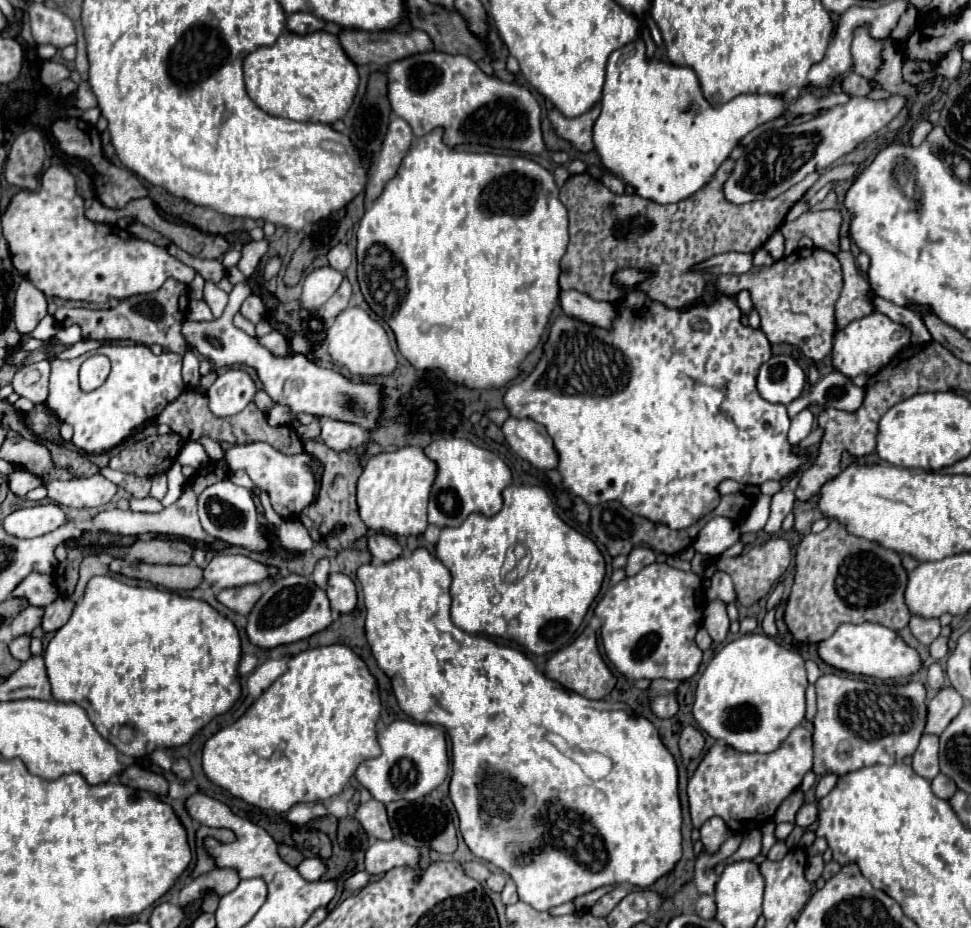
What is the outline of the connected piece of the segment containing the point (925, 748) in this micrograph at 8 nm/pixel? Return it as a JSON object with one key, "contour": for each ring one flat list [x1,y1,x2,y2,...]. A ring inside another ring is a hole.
{"contour":[[923,735,917,751,913,753,913,771,925,779,933,779,939,775,939,737,937,735]]}

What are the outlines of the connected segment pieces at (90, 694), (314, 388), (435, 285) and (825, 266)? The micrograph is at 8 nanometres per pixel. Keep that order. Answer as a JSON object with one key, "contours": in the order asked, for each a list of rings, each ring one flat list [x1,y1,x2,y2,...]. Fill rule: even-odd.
{"contours":[[[97,575,89,581,89,585,85,589,85,597,75,605,75,611,73,611,71,619,67,621,67,625,63,625,53,635,53,639,49,641,49,645,45,649,43,659,45,659,47,675,51,681,53,697,57,701,81,705,87,711,95,729,119,753,129,755,129,757,145,757,145,755,151,755,155,749,169,749,169,747,179,747,179,745,189,743,197,731,201,731,217,715,227,713,233,707,233,703,241,697,241,685,239,685,239,675,237,675,237,667,241,661,241,639,239,639,237,627,227,617,219,615,207,601,193,599,193,597,181,597,173,591,165,591,165,589,157,589,157,587,125,585,109,575]],[[239,283,231,291,229,303,219,319,215,319,211,323,185,321,183,337,187,339,187,343,193,345,205,359,209,359,213,363,213,369,231,367,235,363,255,369,255,373,263,385,263,391,271,397,273,403,287,405,291,409,293,417,299,413,307,413,313,417,325,417,329,413,329,419,355,423,367,433,379,429,377,419,383,413,383,399,385,399,383,387,377,383,353,383,351,379,343,377,341,373,327,369,327,367,319,367,317,363,313,363,311,359,307,359,305,355,299,355,299,353,285,355,285,357,273,355,269,349,265,349,259,343,259,337,251,337,233,325,235,309,241,307,245,295,251,295,251,289,249,289,249,285]],[[443,129,417,137,409,153,403,157,393,179,387,181,383,193,365,209,357,229,357,277,359,287,369,307,393,329,401,355,419,369,441,369,451,375,455,383,467,383,471,389,503,387,519,373,521,361,533,351,549,323,549,315,559,297,559,261,567,249,567,209,559,201,559,189,553,175,539,163,517,155,493,155,493,153,465,153,455,151,443,143]],[[803,249,789,255,789,259,779,259,769,267,759,267,759,275,743,275,739,277,737,289,745,289,751,293,753,307,761,317,761,329,769,343,789,343,801,349,809,359,821,361,831,353,833,333,835,333,835,301,839,299,843,287,841,265,837,257,823,249]]]}

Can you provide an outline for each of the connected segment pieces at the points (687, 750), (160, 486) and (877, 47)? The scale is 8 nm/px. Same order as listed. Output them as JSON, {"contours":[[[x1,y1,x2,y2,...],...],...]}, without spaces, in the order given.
{"contours":[[[687,725,683,731,681,731,681,739,679,739,679,749,681,749,681,755,685,761,693,759,693,757,699,757,701,751,705,747,705,737,701,735,699,729]],[[155,475,155,477,153,477,151,497,155,497,155,499,163,499,165,493,167,493,167,477,165,477,165,475]],[[869,27,855,31,851,53,853,53,853,71,863,77,873,77,881,65,881,47,885,41,875,41,869,37]]]}

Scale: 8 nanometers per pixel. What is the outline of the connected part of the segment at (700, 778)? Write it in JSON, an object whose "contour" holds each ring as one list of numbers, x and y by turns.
{"contour":[[795,727,771,753,741,753,723,741,717,741,689,779,687,793,693,827,699,829,709,817,719,815,731,831,755,829,755,825,771,819,781,801,801,785,801,779,807,771,811,771,811,765,811,731,805,727]]}

